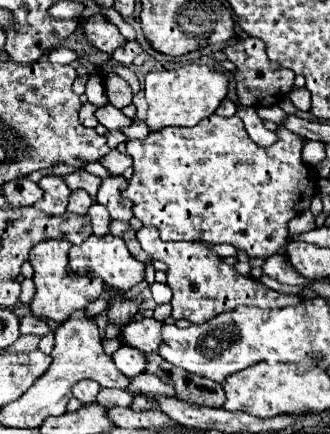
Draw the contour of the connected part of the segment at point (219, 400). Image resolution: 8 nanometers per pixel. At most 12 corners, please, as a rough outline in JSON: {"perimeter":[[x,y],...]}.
{"perimeter":[[146,354],[146,372],[176,388],[176,398],[218,408],[222,384]]}

